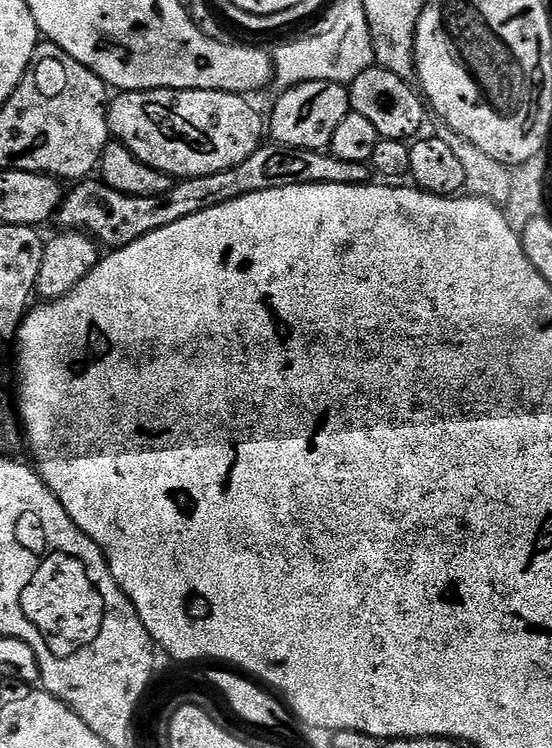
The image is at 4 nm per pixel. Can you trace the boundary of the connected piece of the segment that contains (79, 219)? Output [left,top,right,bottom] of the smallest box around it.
[58,142,370,250]

